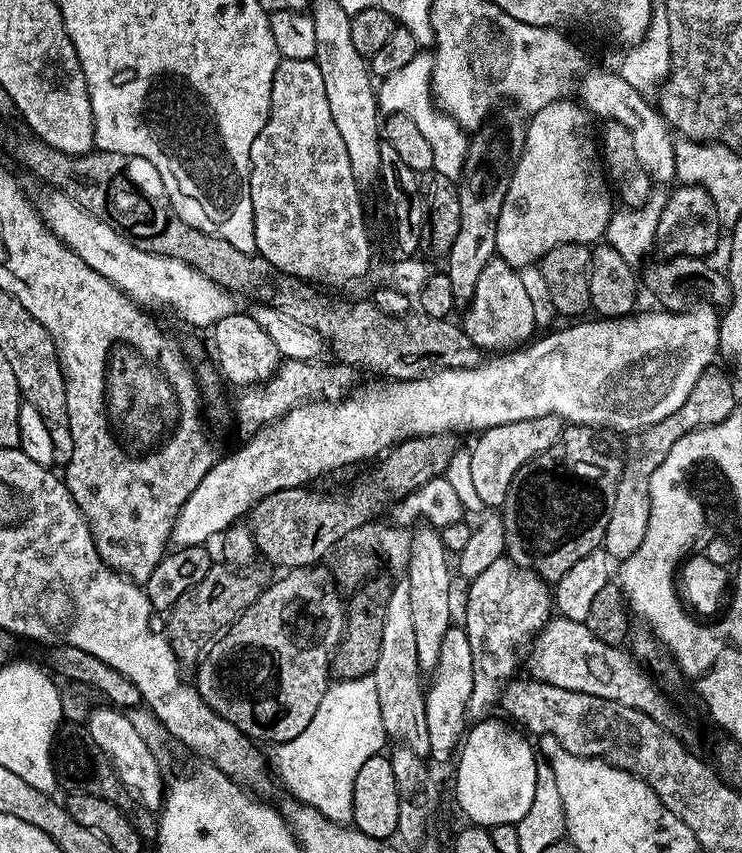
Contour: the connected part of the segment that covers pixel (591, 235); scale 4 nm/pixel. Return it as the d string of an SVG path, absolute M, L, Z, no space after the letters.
M565 98L531 113L524 149L496 223L496 256L517 270L535 265L559 244L588 244L608 231L614 205L589 113Z

